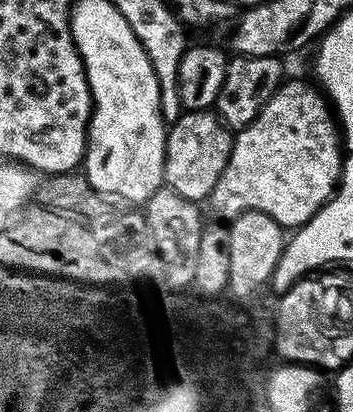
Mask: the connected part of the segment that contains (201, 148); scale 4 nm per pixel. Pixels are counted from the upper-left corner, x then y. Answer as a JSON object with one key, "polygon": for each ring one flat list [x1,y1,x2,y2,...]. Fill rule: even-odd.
{"polygon":[[183,111,166,133,166,161,162,171,165,187,189,200,205,201,220,174,224,174,224,166,228,166,233,145,231,129,213,111]]}

